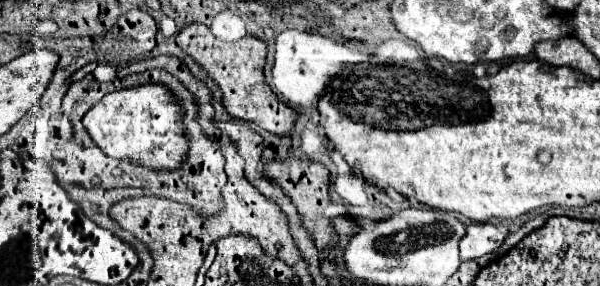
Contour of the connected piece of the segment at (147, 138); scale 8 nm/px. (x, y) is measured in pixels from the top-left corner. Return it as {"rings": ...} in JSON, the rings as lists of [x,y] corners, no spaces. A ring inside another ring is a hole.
{"rings":[[[143,84],[107,94],[83,116],[83,126],[93,142],[111,158],[135,158],[143,166],[177,168],[189,150],[186,130],[181,124],[183,117],[184,110],[163,86]]]}

